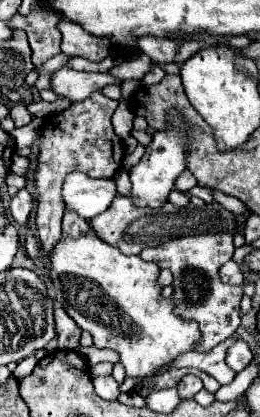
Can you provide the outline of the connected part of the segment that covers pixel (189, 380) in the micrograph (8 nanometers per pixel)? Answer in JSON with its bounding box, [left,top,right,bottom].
[178,374,204,398]

